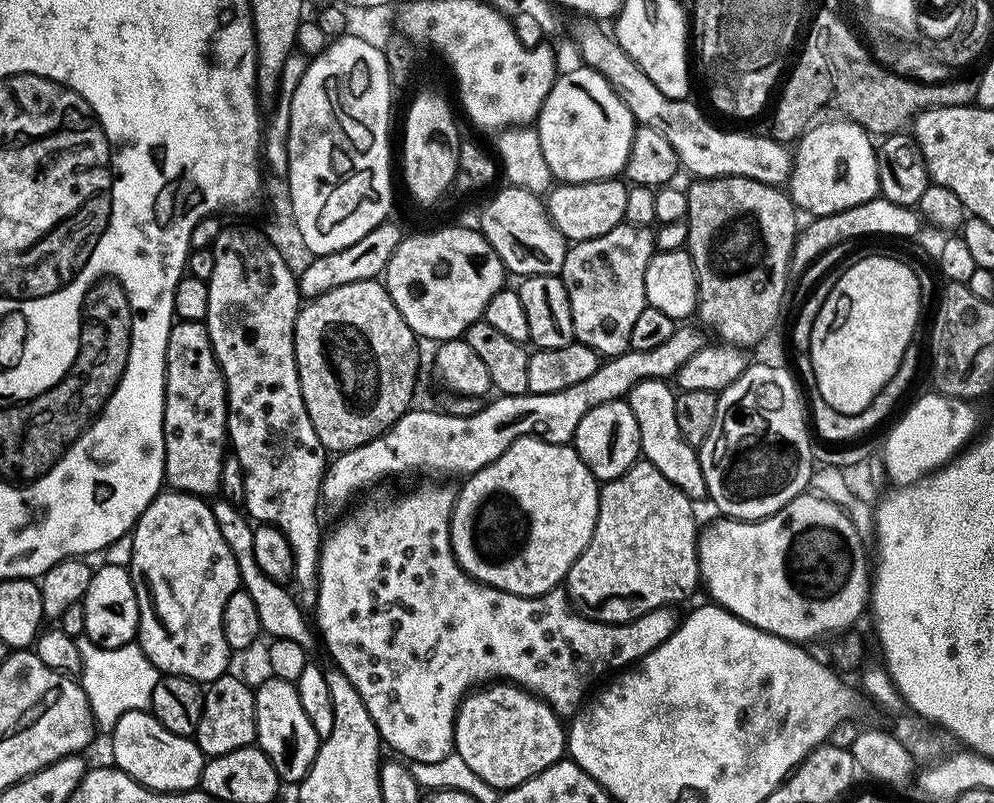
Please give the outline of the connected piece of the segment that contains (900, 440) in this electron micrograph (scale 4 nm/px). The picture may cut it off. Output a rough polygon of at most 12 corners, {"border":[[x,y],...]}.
{"border":[[935,390],[884,440],[897,485],[929,476],[977,435],[975,407]]}

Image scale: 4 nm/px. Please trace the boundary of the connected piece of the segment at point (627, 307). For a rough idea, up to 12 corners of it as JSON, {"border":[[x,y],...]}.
{"border":[[653,229],[569,247],[559,277],[575,343],[628,351],[648,302]]}

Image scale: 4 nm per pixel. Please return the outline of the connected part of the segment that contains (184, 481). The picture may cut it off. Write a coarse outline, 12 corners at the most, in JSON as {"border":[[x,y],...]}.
{"border":[[173,323],[164,363],[164,479],[212,498],[228,395],[210,334]]}

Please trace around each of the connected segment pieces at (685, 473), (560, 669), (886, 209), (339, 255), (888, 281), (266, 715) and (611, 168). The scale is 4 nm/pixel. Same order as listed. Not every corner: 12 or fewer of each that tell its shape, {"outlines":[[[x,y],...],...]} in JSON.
{"outlines":[[[668,380],[626,399],[640,451],[689,500],[708,495],[697,449],[678,431]],[[456,492],[357,503],[314,628],[381,741],[453,755],[470,686],[571,718],[677,609],[588,620],[460,569]],[[877,198],[799,229],[793,273],[859,236],[916,236],[915,207]],[[374,226],[354,246],[299,269],[305,301],[346,282],[383,277],[402,231]],[[864,256],[812,323],[814,392],[858,414],[920,320],[911,263]],[[295,683],[256,693],[255,743],[281,781],[310,770],[321,736]],[[587,66],[557,75],[534,124],[553,177],[619,177],[638,127]]]}

